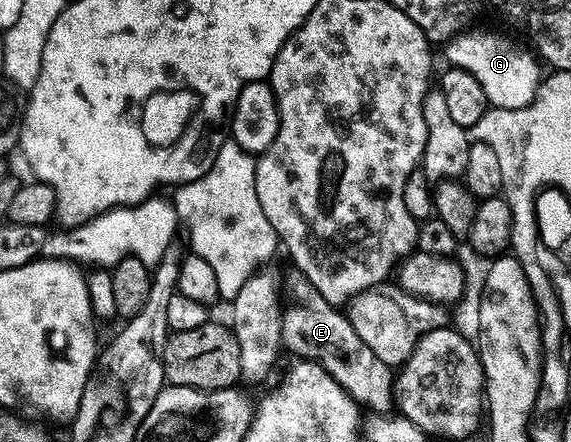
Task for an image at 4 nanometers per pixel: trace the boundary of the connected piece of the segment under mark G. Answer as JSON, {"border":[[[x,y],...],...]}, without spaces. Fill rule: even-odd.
{"border":[[[466,30],[444,45],[443,51],[449,59],[448,63],[454,68],[467,70],[467,74],[472,74],[479,86],[483,86],[485,99],[492,107],[515,110],[530,104],[543,79],[542,65],[538,57],[524,43],[516,44],[497,32],[473,31],[477,30]]]}

